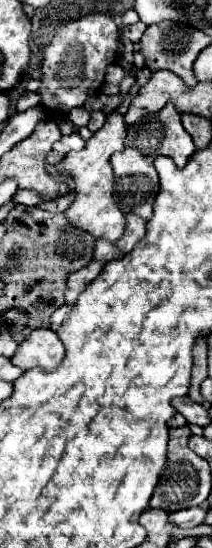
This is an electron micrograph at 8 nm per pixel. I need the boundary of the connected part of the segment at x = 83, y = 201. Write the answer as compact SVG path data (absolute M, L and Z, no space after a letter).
M113 110L107 116L103 128L97 130L89 138L85 148L81 152L69 152L61 162L61 170L69 172L75 180L75 202L65 210L67 220L73 226L79 226L79 228L95 234L97 238L107 238L111 242L115 242L123 236L125 216L119 210L115 196L113 196L113 170L109 164L109 156L123 148L125 136L127 136L127 124L123 120L123 114L119 110Z

